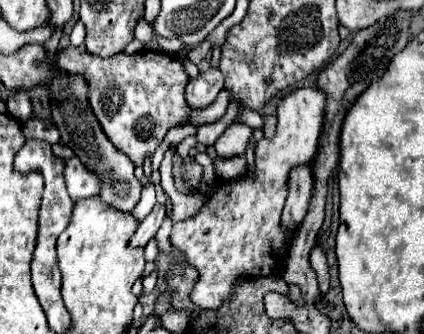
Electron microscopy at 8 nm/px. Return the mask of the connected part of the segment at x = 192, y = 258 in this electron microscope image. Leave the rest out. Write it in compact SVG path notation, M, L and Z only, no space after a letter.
M309 86L309 88L299 88L299 90L287 94L277 108L275 138L273 140L263 138L257 144L253 172L247 172L245 178L239 178L233 182L219 182L219 186L205 200L205 206L199 210L199 214L173 224L171 244L175 248L179 248L185 254L185 262L195 266L199 272L199 282L195 284L195 288L191 292L191 300L199 308L219 310L221 304L225 304L225 300L231 298L233 284L239 278L257 278L257 276L271 276L271 274L283 272L281 258L287 258L289 244L281 230L281 210L283 210L283 204L287 198L289 172L297 166L311 164L311 160L317 156L323 118L325 118L325 92L321 88Z

